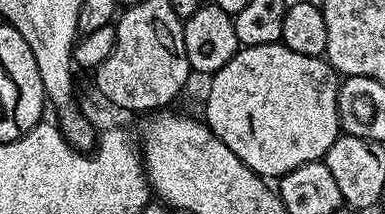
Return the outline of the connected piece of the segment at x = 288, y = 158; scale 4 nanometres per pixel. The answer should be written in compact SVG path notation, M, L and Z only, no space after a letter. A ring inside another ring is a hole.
M282 42L240 46L228 63L210 76L205 122L249 170L268 181L275 181L301 165L320 162L326 156L329 145L339 138L337 93L340 82L340 76L326 58L293 53L293 49L284 47Z

